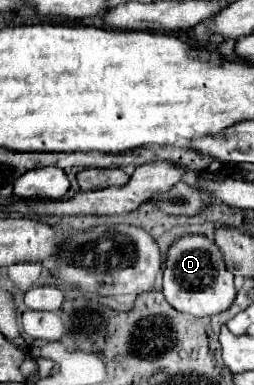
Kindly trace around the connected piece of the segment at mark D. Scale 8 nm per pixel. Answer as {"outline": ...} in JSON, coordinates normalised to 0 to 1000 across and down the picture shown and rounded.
{"outline":[[[728,610],[673,636],[642,704],[642,766],[673,797],[760,823],[831,823],[917,792],[917,714],[894,704],[870,652],[839,621],[807,610]]]}

